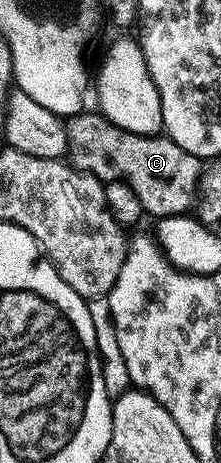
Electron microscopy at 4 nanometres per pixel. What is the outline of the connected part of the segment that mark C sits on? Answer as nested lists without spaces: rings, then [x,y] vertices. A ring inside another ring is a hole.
[[[93,112],[76,113],[66,121],[69,164],[103,183],[128,183],[140,198],[143,210],[149,216],[151,213],[154,219],[189,214],[200,197],[203,158],[184,151],[184,147],[177,145],[171,137],[124,131],[103,117],[101,112]]]

